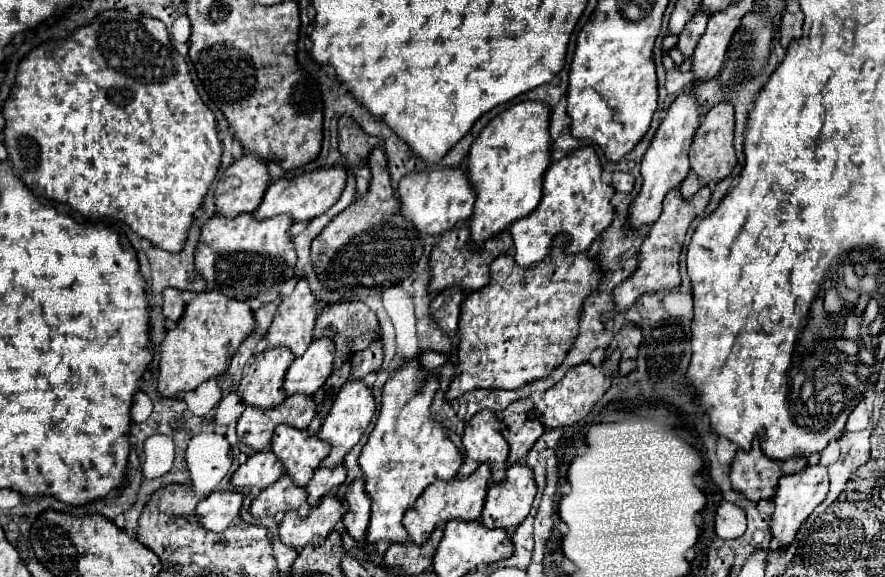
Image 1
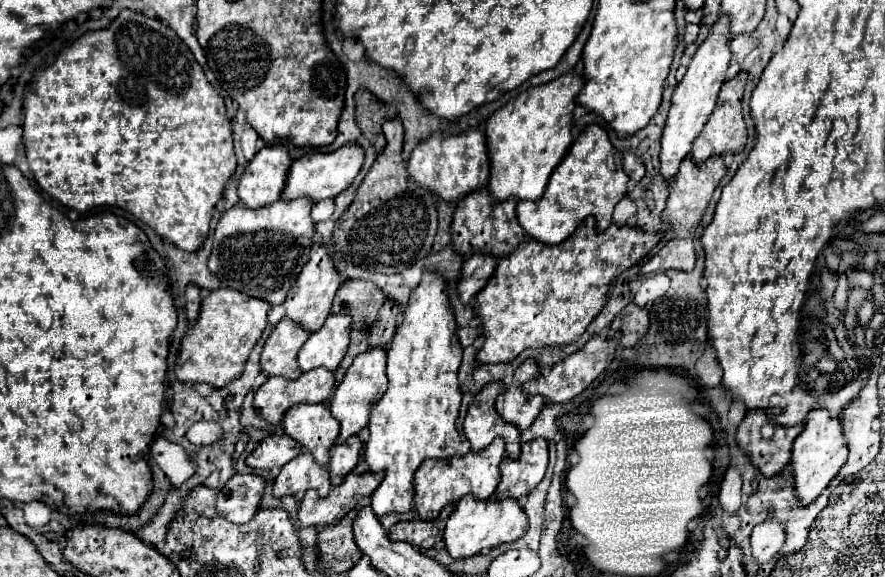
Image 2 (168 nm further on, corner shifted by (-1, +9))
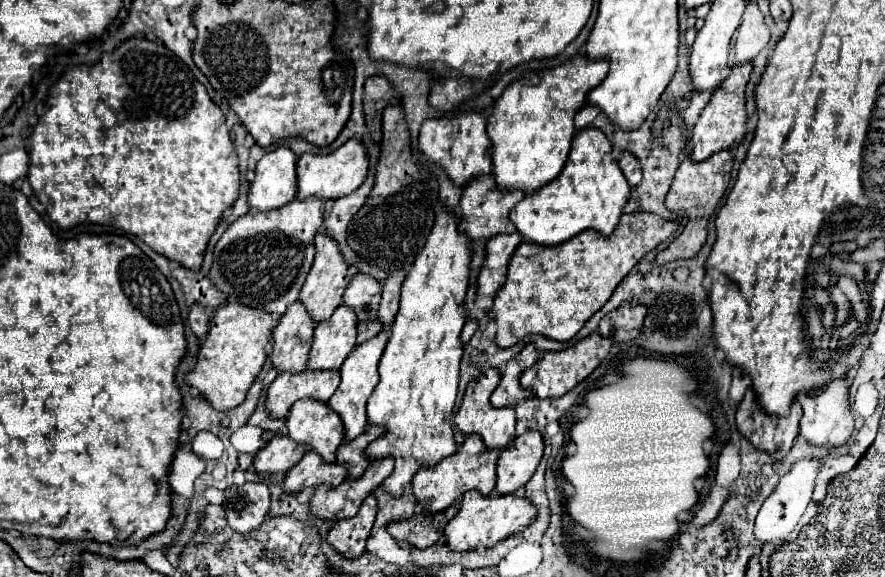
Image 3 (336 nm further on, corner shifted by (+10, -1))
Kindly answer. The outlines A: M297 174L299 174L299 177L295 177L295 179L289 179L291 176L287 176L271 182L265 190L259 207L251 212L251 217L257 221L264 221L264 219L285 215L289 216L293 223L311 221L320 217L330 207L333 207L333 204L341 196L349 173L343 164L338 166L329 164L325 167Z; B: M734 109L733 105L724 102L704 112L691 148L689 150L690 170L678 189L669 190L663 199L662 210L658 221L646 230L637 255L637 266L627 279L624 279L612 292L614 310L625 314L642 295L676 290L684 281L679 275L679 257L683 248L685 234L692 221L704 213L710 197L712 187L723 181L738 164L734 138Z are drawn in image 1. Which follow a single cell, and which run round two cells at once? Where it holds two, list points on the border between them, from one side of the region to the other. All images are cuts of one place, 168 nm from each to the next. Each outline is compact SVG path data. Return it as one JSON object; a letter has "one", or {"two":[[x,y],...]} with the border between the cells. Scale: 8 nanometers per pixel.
{"A":"one","B":{"two":[[711,187],[708,185],[699,188],[689,199],[683,198],[679,194],[678,189]]}}

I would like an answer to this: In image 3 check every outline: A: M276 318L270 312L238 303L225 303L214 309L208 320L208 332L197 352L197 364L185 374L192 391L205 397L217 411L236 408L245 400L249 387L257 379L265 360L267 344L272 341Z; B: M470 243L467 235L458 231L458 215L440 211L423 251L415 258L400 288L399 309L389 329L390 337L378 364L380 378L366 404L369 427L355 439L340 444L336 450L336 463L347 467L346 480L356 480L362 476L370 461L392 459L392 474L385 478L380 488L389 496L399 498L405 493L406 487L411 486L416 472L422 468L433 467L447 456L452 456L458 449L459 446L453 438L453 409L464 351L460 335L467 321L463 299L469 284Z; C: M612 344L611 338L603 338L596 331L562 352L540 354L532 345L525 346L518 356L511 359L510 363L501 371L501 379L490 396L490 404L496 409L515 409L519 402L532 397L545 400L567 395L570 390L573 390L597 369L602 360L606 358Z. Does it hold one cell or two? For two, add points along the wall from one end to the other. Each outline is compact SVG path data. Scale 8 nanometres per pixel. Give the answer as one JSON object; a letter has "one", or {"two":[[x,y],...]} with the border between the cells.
{"A":"one","B":{"two":[[369,426],[377,426],[380,429],[379,435],[363,450],[363,454],[370,460]]},"C":{"two":[[541,354],[519,377],[520,385],[534,396]]}}

